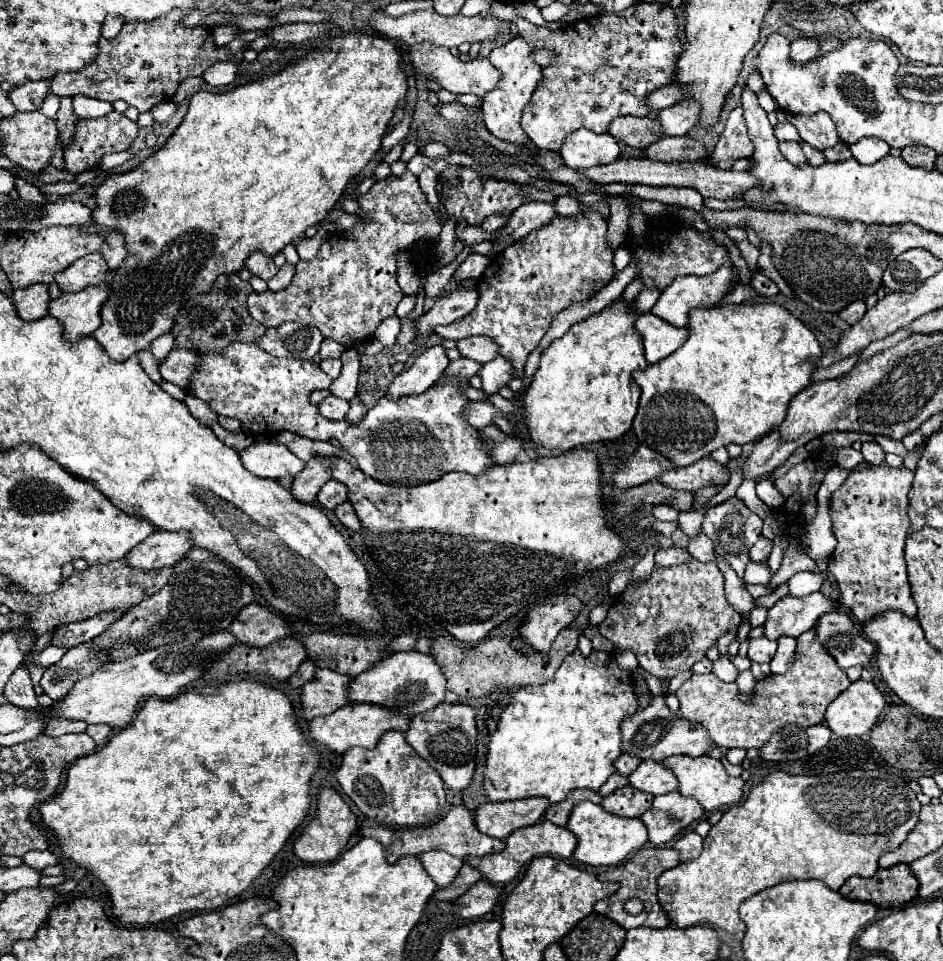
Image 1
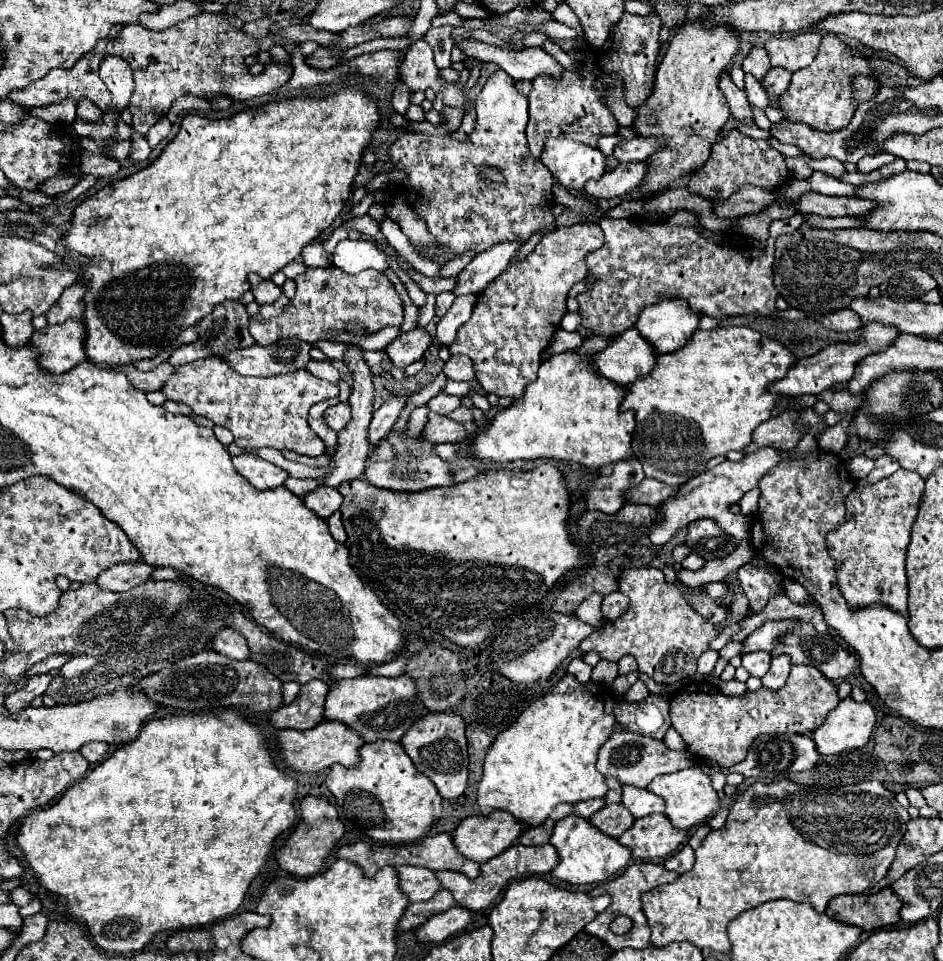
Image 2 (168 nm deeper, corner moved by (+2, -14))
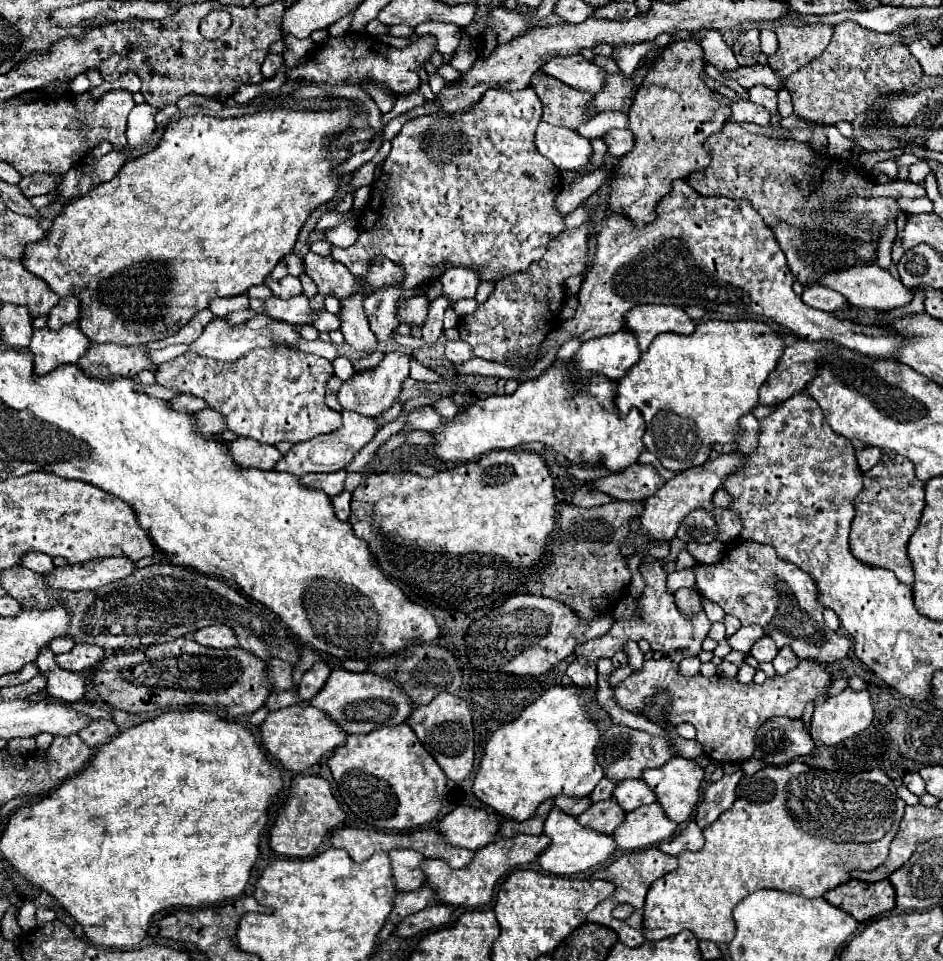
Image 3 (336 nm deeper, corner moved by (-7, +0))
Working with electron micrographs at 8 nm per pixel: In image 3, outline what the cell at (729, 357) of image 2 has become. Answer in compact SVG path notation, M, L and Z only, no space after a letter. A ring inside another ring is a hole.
M708 320L698 324L690 336L672 332L660 334L654 338L648 352L644 352L640 360L626 372L626 376L618 380L616 410L620 416L626 416L632 408L640 410L646 420L644 446L660 460L664 468L682 472L694 466L702 466L710 456L712 444L730 444L736 440L738 418L748 414L758 404L758 388L776 368L782 352L782 338L776 336L768 324L754 320Z

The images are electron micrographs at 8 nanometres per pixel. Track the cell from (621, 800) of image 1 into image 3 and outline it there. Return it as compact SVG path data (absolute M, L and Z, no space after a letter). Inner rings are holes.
M610 798L610 800L604 800L604 802L592 804L580 816L576 816L576 820L584 828L596 830L600 834L612 834L616 830L616 826L622 822L624 814L626 812L620 810L620 806L616 806L616 802L612 802L612 798Z

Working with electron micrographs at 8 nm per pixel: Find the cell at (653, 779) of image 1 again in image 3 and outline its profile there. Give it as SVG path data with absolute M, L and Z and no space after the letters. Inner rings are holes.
M628 780L628 782L620 782L616 786L612 798L620 804L620 808L624 812L632 812L638 806L652 804L654 798L656 798L656 794L652 794L650 788L642 780Z

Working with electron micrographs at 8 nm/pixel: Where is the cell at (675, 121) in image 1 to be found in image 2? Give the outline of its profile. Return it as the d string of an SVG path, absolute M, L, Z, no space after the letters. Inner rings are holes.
M637 136L633 140L625 140L623 144L619 144L619 148L615 148L613 156L619 162L641 162L647 160L651 154L655 154L659 148L663 148L667 142L655 136Z

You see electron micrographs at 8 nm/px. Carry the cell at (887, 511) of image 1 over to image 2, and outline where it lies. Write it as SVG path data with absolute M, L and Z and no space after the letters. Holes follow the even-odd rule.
M897 470L877 484L857 486L845 500L845 522L827 534L829 556L835 560L839 592L849 608L859 610L883 604L907 616L905 550L909 546L911 524L915 522L925 480L911 470Z

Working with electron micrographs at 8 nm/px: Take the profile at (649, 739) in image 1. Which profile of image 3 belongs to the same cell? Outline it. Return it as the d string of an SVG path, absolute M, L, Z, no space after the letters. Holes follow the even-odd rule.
M622 724L610 726L600 736L600 740L596 744L596 762L602 766L604 776L614 780L614 782L622 782L622 780L628 780L628 778L642 778L642 770L660 768L670 758L672 758L672 752L670 752L670 746L668 746L666 740L650 736L642 730L622 726Z

